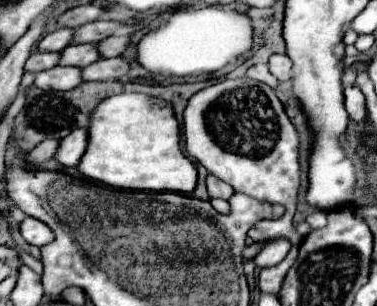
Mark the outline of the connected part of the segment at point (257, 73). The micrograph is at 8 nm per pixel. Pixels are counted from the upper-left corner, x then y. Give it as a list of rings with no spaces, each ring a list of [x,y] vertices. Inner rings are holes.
[[[255,64],[255,66],[251,66],[251,68],[247,70],[247,78],[253,78],[253,80],[257,80],[257,82],[265,82],[265,84],[269,84],[269,86],[273,86],[273,88],[277,86],[277,80],[271,76],[267,64]]]

